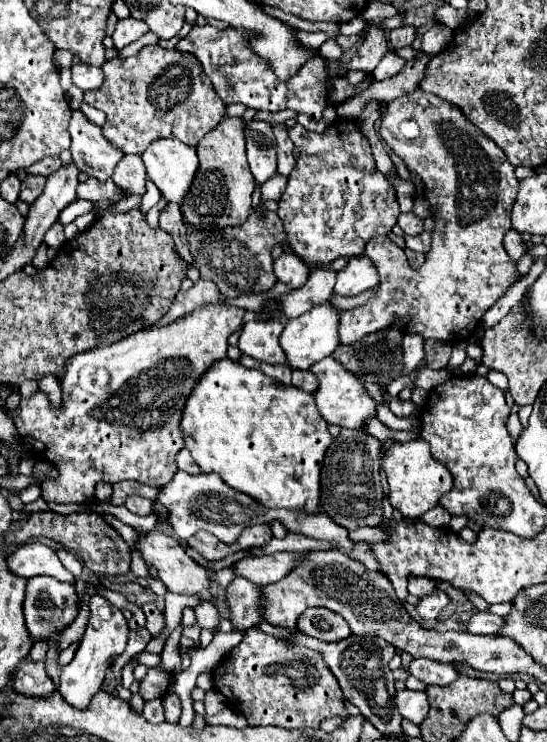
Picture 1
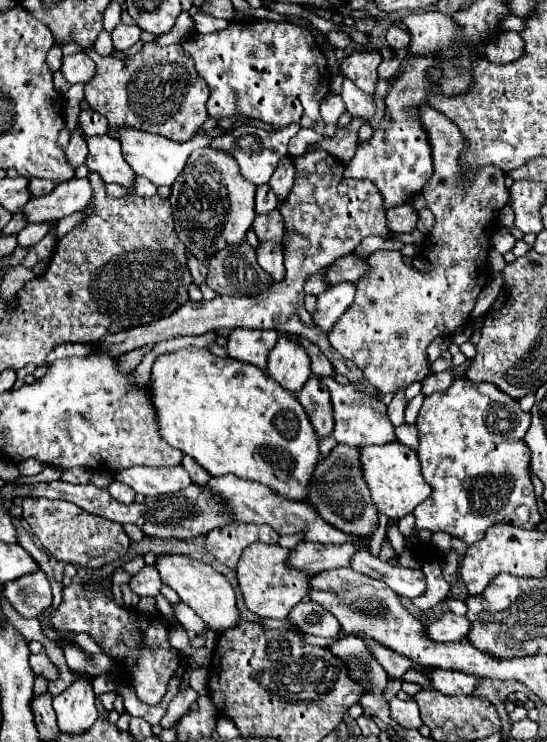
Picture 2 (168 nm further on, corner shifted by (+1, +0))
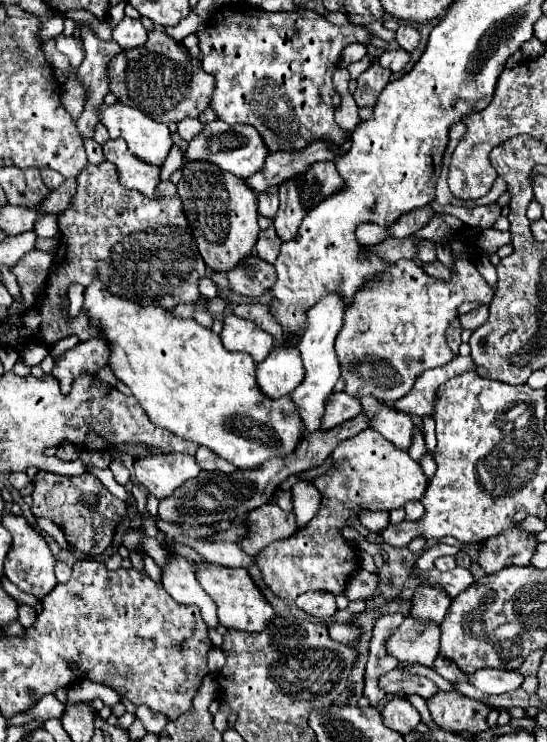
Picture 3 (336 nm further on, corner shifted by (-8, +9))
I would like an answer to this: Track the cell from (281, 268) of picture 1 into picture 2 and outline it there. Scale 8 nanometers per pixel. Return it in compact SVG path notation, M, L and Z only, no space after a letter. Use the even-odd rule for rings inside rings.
M261 241L257 247L257 261L259 265L271 273L275 281L285 279L285 265L283 265L283 245L281 243L271 243L271 241Z

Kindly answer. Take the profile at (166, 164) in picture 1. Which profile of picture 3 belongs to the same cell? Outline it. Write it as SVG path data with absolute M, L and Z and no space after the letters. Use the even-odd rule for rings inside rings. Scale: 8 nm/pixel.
M116 102L112 106L106 106L102 104L100 106L100 112L98 112L98 120L100 124L106 126L108 134L112 140L116 138L124 138L130 152L138 158L142 158L144 162L150 162L150 164L156 164L156 166L162 166L170 148L172 148L172 138L170 138L170 130L166 124L158 124L154 122L152 118L148 118L146 114L142 114L138 108L132 108L132 106L126 106L122 102Z

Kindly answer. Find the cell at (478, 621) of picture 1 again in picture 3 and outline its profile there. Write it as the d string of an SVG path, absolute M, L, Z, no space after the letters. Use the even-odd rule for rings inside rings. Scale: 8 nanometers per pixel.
M406 616L392 636L386 638L386 652L402 664L422 664L434 668L434 658L438 656L438 634L438 624L422 624Z

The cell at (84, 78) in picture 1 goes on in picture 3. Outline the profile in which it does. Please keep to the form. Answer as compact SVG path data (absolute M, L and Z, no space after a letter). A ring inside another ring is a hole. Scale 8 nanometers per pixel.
M58 34L54 40L56 40L56 48L70 58L72 68L78 68L80 62L82 62L82 58L84 58L82 40L74 38L74 36L66 36L66 34Z

